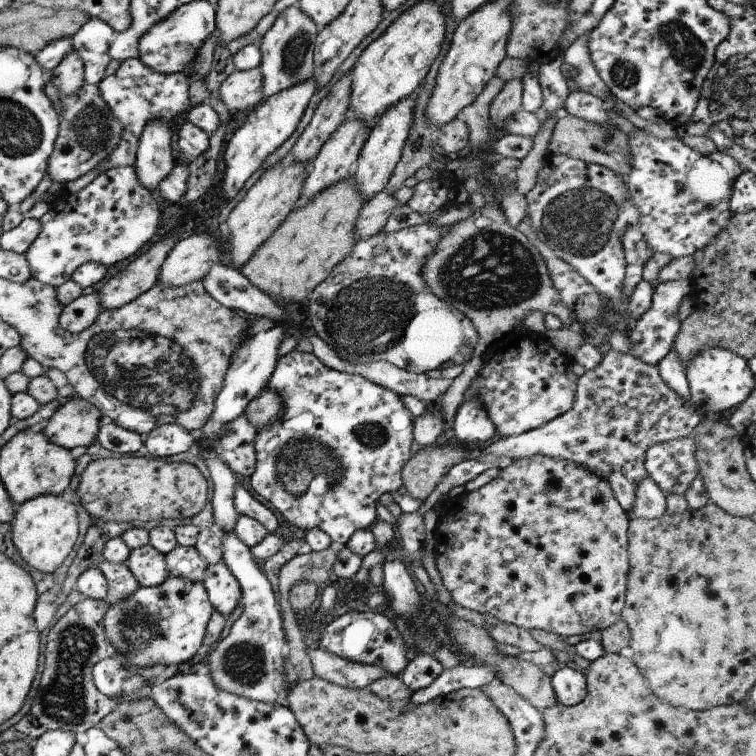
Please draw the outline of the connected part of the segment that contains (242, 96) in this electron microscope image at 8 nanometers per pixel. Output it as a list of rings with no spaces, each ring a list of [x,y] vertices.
[[[259,68],[233,71],[219,86],[219,98],[226,108],[238,113],[253,108],[263,98]]]

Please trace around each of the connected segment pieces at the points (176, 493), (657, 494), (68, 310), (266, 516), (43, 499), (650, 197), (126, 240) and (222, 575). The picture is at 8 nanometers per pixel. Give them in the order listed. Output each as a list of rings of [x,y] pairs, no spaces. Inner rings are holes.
[[[120,455],[115,458],[90,461],[80,474],[76,495],[81,506],[91,516],[92,520],[107,520],[111,522],[149,522],[163,523],[166,520],[185,520],[195,516],[209,500],[209,481],[197,470],[195,465],[187,462],[172,463],[170,461],[131,455]]]
[[[643,478],[637,486],[635,486],[635,498],[631,510],[626,512],[629,519],[645,518],[656,519],[659,518],[666,507],[666,495],[659,490],[659,486],[649,478]]]
[[[97,292],[79,295],[75,300],[62,307],[58,324],[63,330],[77,334],[93,324],[102,310],[103,308],[99,306]]]
[[[240,484],[235,485],[233,506],[238,515],[245,515],[256,520],[268,533],[274,532],[278,526],[277,520],[271,510],[255,500]]]
[[[39,494],[15,507],[11,528],[11,540],[19,556],[29,569],[41,574],[53,572],[67,558],[77,540],[77,515],[75,506],[65,502],[61,494]]]
[[[651,133],[628,136],[627,151],[629,172],[624,182],[633,206],[639,210],[637,228],[647,246],[672,259],[703,250],[729,222],[731,186],[744,171],[743,166],[729,154],[701,156],[681,139],[659,139]]]
[[[133,165],[99,173],[79,192],[63,191],[39,219],[41,232],[23,253],[31,277],[41,284],[56,287],[85,262],[99,262],[109,268],[129,256],[135,256],[155,234],[162,215],[157,208],[158,201],[157,195],[139,186]]]
[[[222,561],[206,565],[201,582],[211,606],[224,617],[240,602],[239,583]]]

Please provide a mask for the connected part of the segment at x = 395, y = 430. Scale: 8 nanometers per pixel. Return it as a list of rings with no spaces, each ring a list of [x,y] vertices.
[[[295,349],[278,356],[266,387],[281,398],[283,410],[275,422],[256,431],[253,438],[255,468],[249,476],[249,486],[257,496],[269,502],[285,522],[304,531],[317,527],[327,534],[333,545],[340,547],[356,530],[370,530],[377,518],[375,505],[382,494],[392,494],[401,512],[411,513],[420,507],[422,500],[397,493],[402,485],[401,470],[411,458],[414,416],[395,392],[361,376],[331,370],[312,352]]]

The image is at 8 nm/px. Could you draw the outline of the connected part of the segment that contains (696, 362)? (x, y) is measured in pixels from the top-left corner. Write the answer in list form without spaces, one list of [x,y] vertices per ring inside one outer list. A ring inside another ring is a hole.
[[[707,348],[691,358],[686,379],[690,402],[701,412],[722,412],[743,402],[754,387],[754,374],[747,368],[747,360],[722,348]]]

